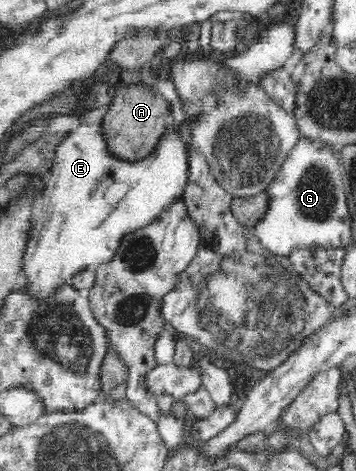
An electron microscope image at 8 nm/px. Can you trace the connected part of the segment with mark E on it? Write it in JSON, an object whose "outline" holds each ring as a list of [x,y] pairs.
{"outline":[[[91,108],[79,114],[77,128],[59,136],[55,158],[39,199],[34,227],[24,254],[24,271],[34,294],[51,294],[59,284],[69,282],[71,274],[75,274],[77,270],[109,262],[119,246],[119,240],[165,214],[169,206],[181,200],[187,183],[187,135],[181,139],[179,134],[170,134],[168,137],[165,134],[149,158],[136,162],[127,161],[111,153],[104,116],[102,120],[89,124],[85,116],[87,112],[91,112]]]}

